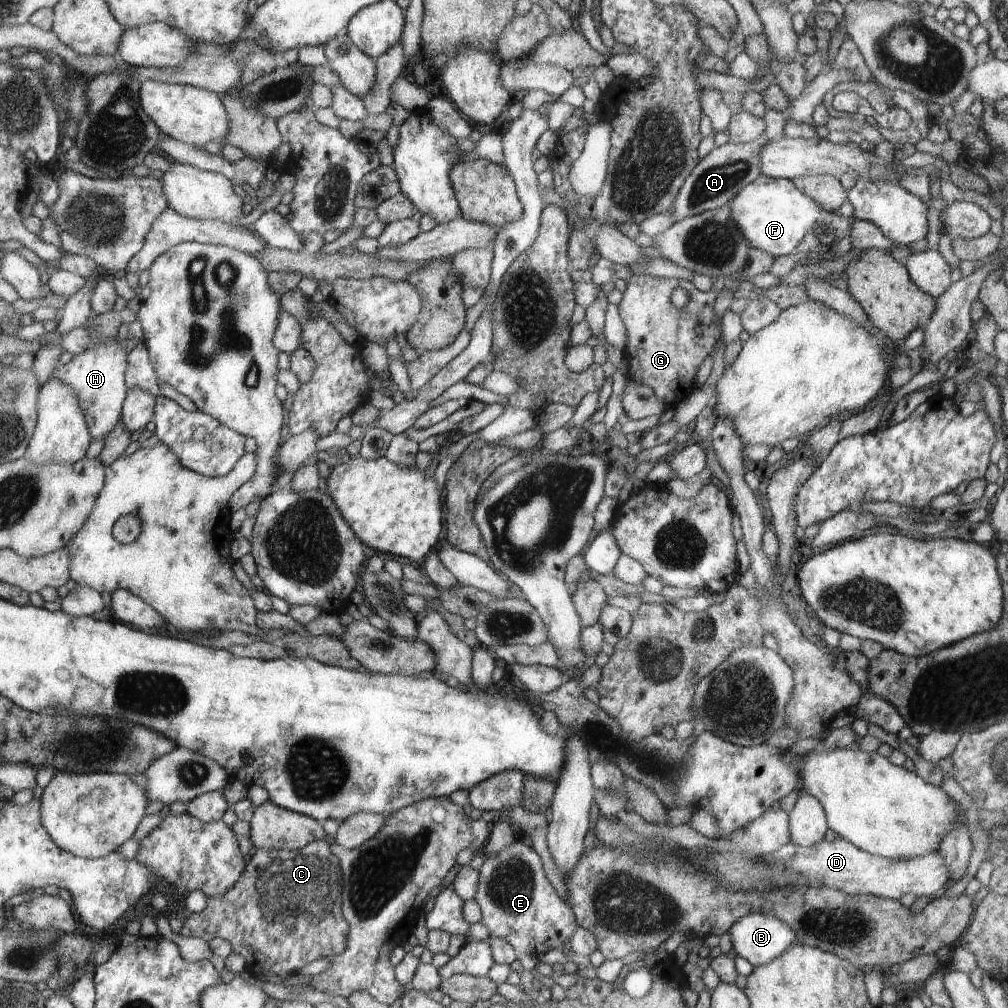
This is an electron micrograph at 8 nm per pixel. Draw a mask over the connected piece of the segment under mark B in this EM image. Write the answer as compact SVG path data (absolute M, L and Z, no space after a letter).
M762 912L744 916L727 932L737 956L754 967L770 964L790 950L792 944L798 944L798 936L790 924Z

